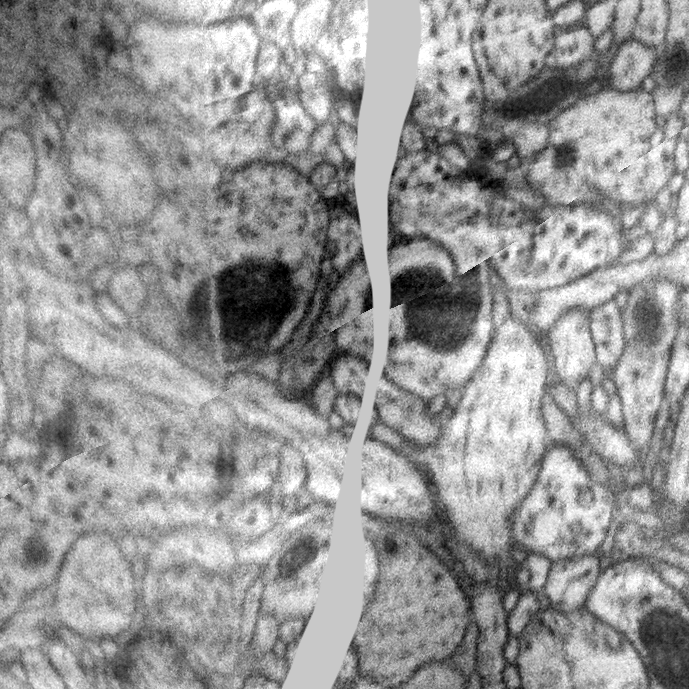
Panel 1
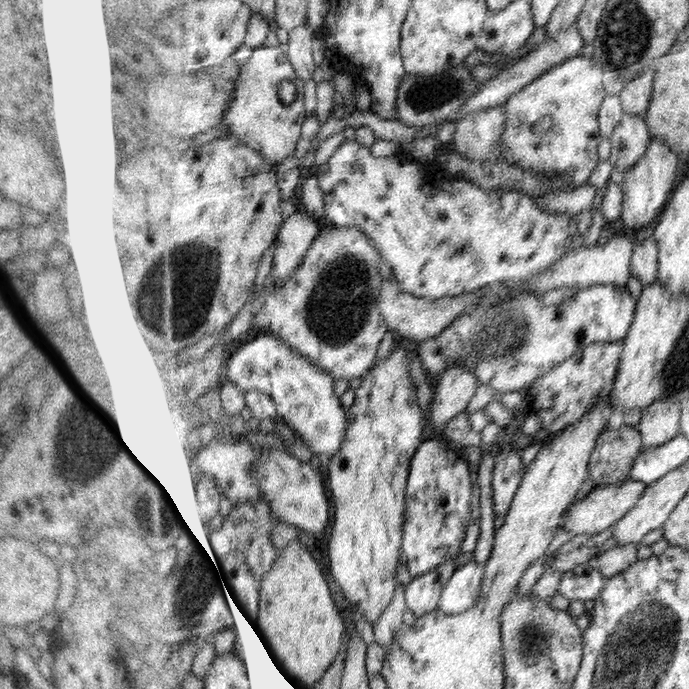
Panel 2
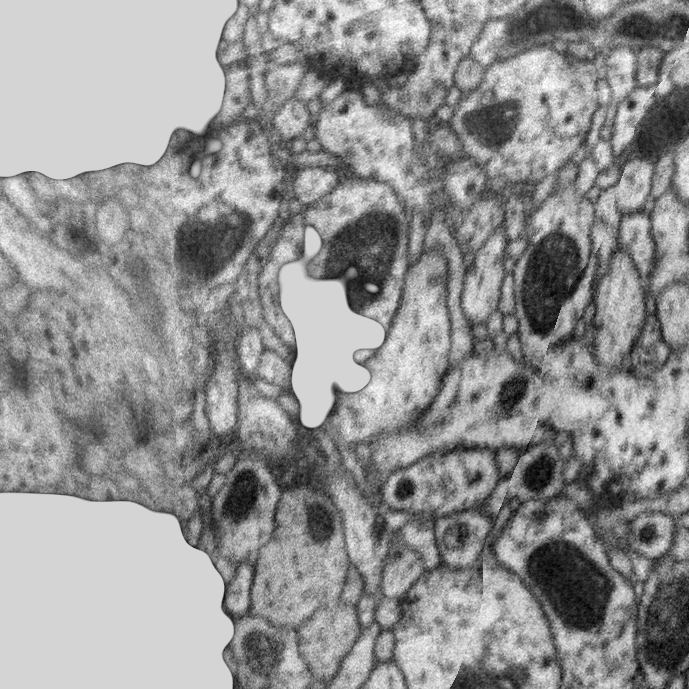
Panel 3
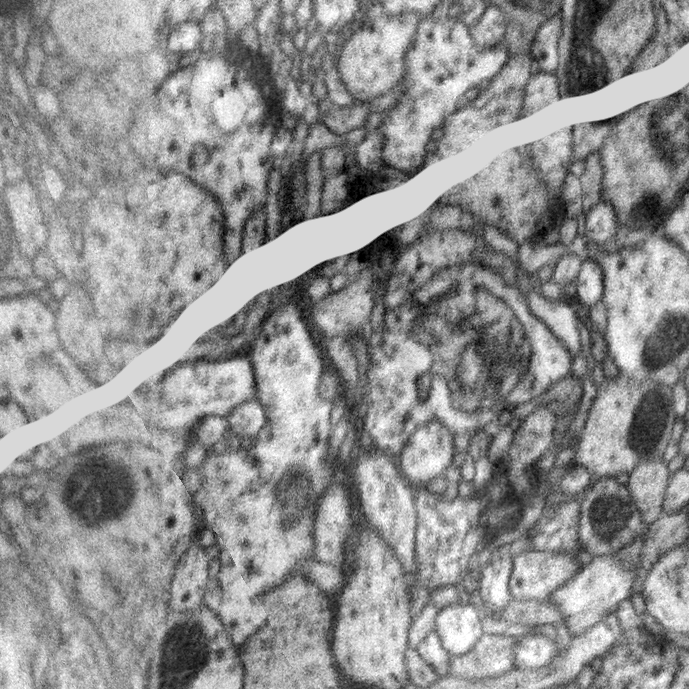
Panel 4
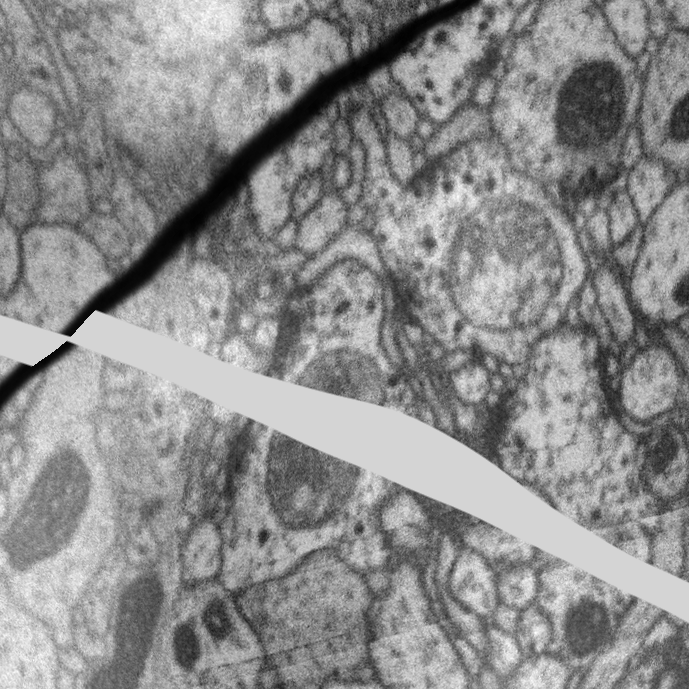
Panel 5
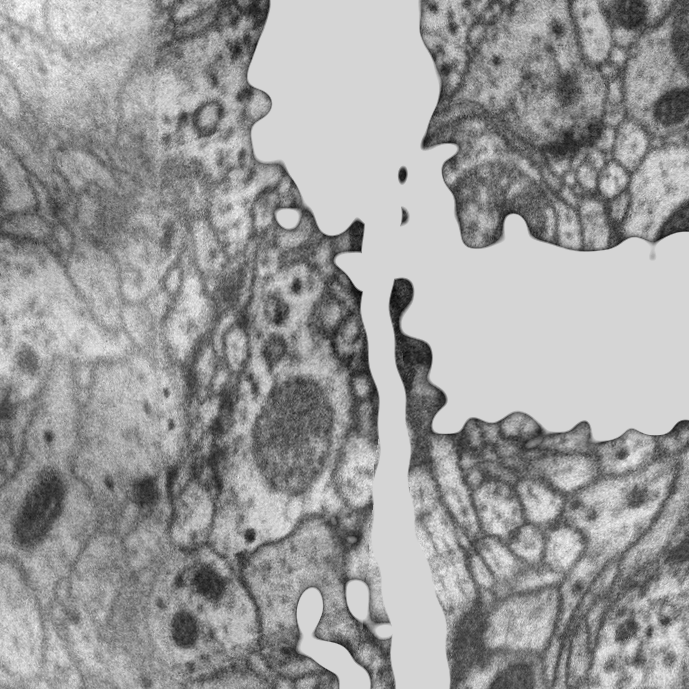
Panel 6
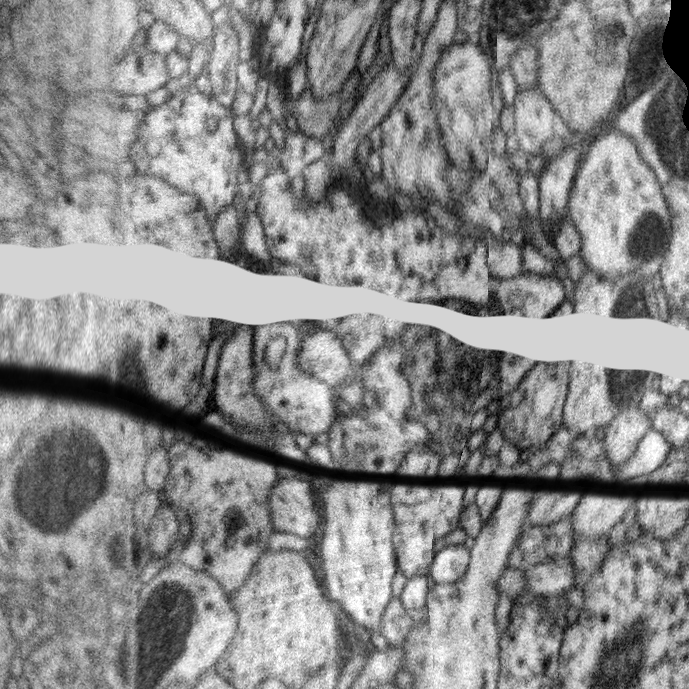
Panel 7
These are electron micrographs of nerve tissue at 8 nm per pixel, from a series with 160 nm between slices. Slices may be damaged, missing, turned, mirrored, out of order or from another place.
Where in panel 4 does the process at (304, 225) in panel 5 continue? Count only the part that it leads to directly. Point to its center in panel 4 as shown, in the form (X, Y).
(343, 314)

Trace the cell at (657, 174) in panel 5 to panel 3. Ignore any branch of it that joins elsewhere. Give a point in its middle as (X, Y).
(623, 66)

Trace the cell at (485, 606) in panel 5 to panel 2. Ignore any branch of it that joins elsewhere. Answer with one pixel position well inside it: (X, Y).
(461, 593)

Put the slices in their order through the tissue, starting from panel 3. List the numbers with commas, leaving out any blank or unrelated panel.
3, 1, 2, 7, 4, 6, 5

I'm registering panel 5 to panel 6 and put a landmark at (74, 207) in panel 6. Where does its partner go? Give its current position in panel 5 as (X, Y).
(145, 214)

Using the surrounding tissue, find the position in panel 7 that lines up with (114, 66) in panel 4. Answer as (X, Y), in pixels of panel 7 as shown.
(78, 104)

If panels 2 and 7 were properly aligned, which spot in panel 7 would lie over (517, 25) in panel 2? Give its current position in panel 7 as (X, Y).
(412, 7)

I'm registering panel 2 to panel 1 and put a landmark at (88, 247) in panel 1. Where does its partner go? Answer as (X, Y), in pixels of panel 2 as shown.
(18, 228)

